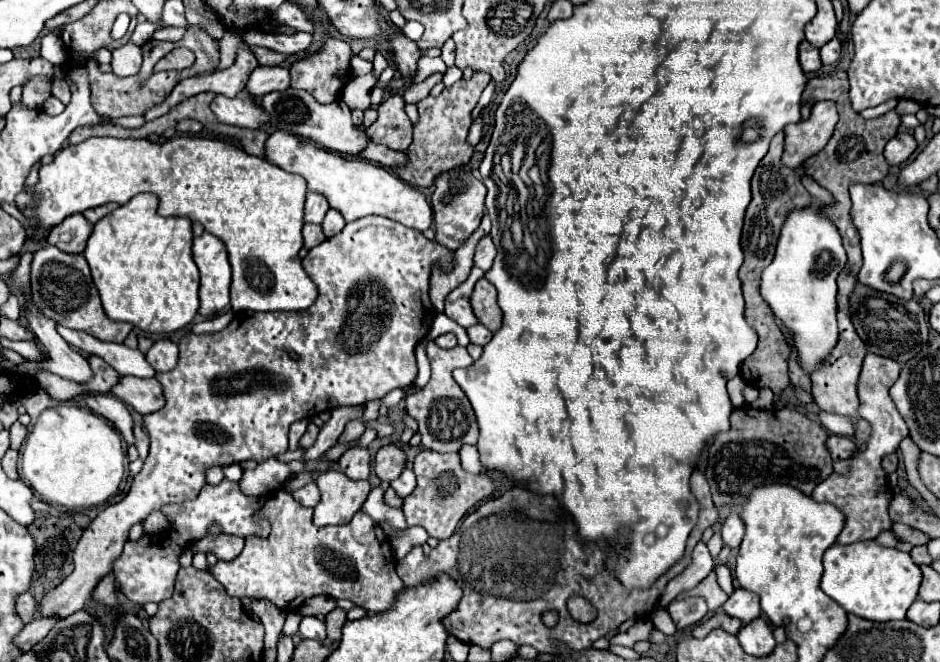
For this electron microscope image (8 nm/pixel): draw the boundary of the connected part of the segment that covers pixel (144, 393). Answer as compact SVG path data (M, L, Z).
M123 376L123 380L113 388L113 394L125 404L131 404L143 416L153 414L165 406L163 388L157 378Z

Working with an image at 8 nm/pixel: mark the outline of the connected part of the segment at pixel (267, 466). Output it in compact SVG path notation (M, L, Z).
M275 458L257 464L255 470L245 470L243 478L239 480L241 490L249 496L259 496L263 492L271 492L283 486L287 476L297 474L303 468L303 462L277 462Z

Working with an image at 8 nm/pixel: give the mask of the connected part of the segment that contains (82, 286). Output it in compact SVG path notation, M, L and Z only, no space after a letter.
M43 246L33 254L31 262L31 292L33 300L37 300L37 306L41 312L45 312L49 318L53 318L57 324L71 328L71 330L83 330L91 334L93 338L101 342L125 342L127 334L131 332L131 324L115 322L107 318L99 292L93 284L89 264L85 256L81 254L65 254L57 250L55 246Z

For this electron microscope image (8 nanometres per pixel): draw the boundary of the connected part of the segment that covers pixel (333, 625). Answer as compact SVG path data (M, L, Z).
M335 608L327 614L325 624L327 624L327 640L341 640L341 628L347 622L347 612L341 608Z

